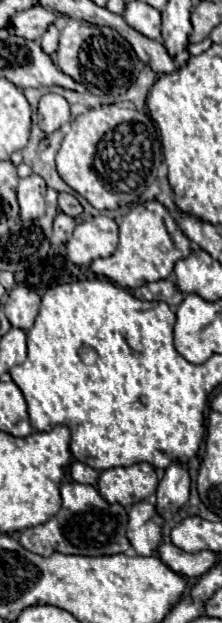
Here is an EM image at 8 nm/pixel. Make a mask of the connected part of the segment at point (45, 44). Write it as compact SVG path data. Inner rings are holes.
M52 24L52 28L48 28L44 32L44 36L40 38L40 44L42 44L42 50L46 54L54 54L56 48L58 48L58 28Z

